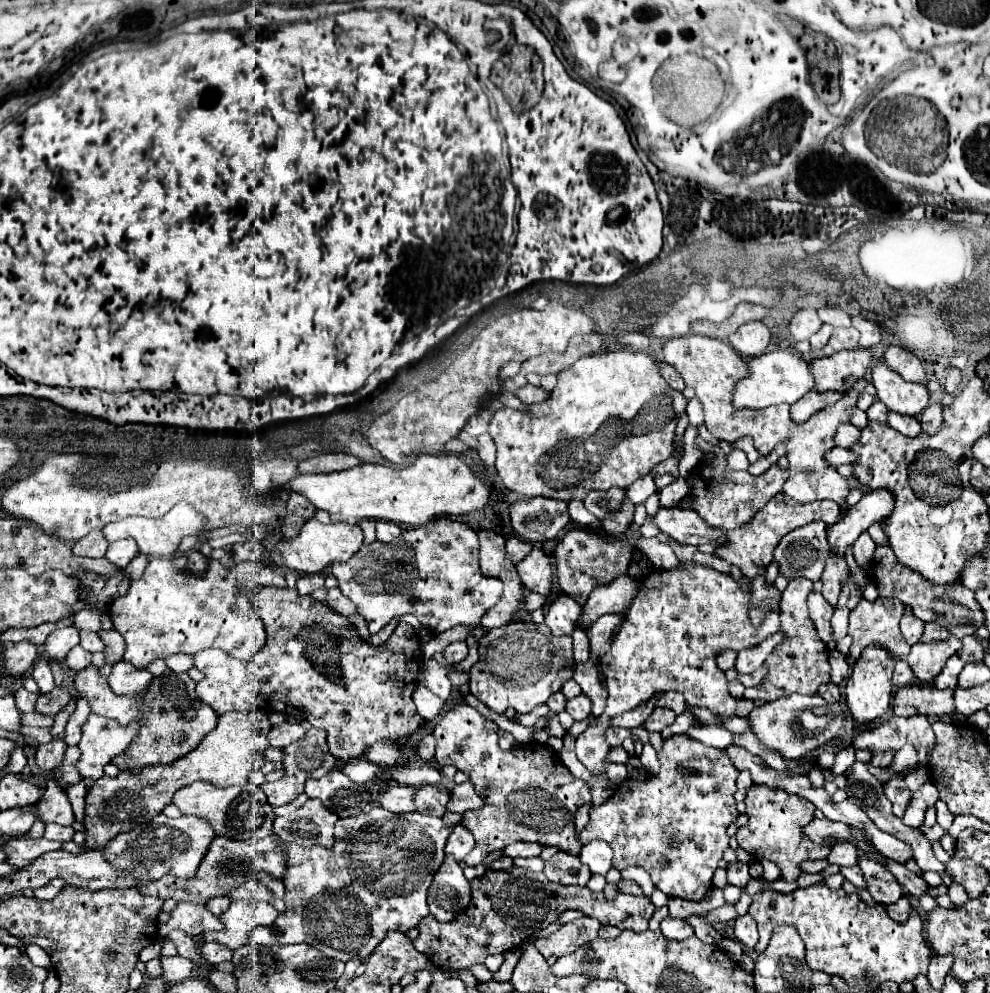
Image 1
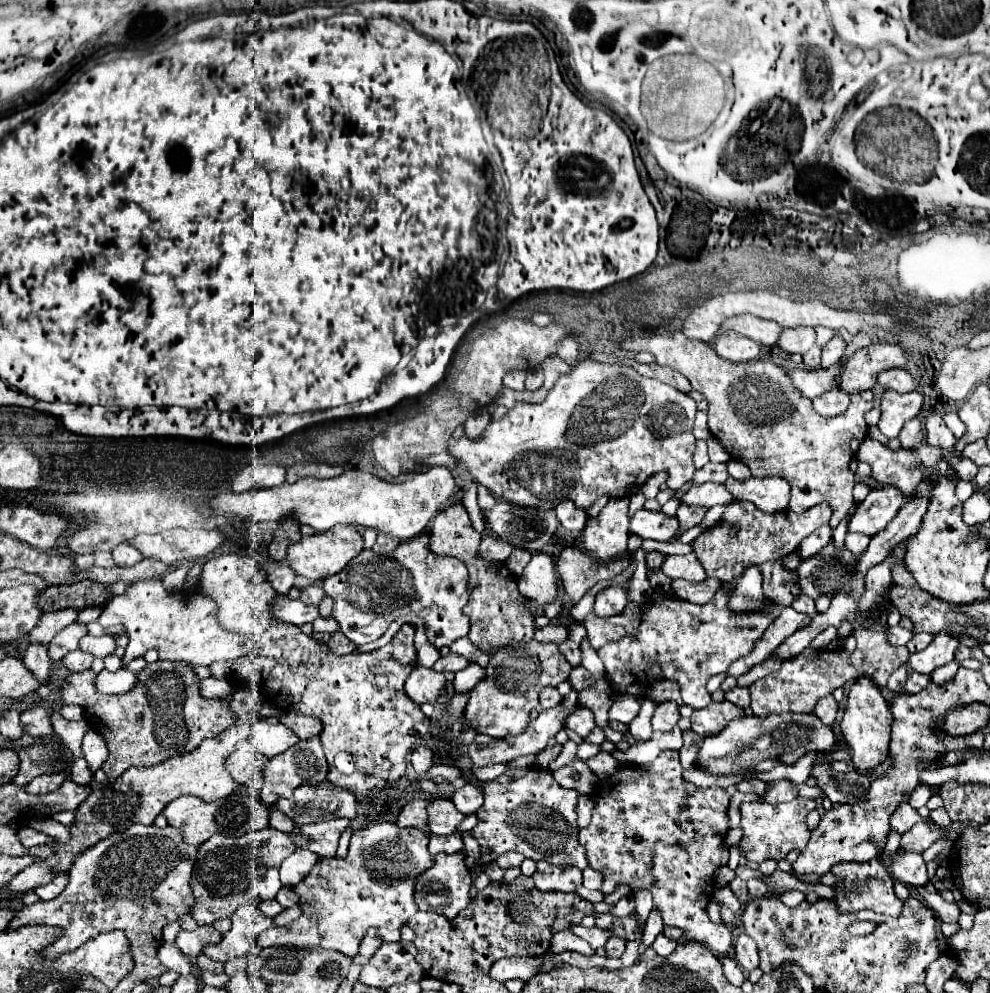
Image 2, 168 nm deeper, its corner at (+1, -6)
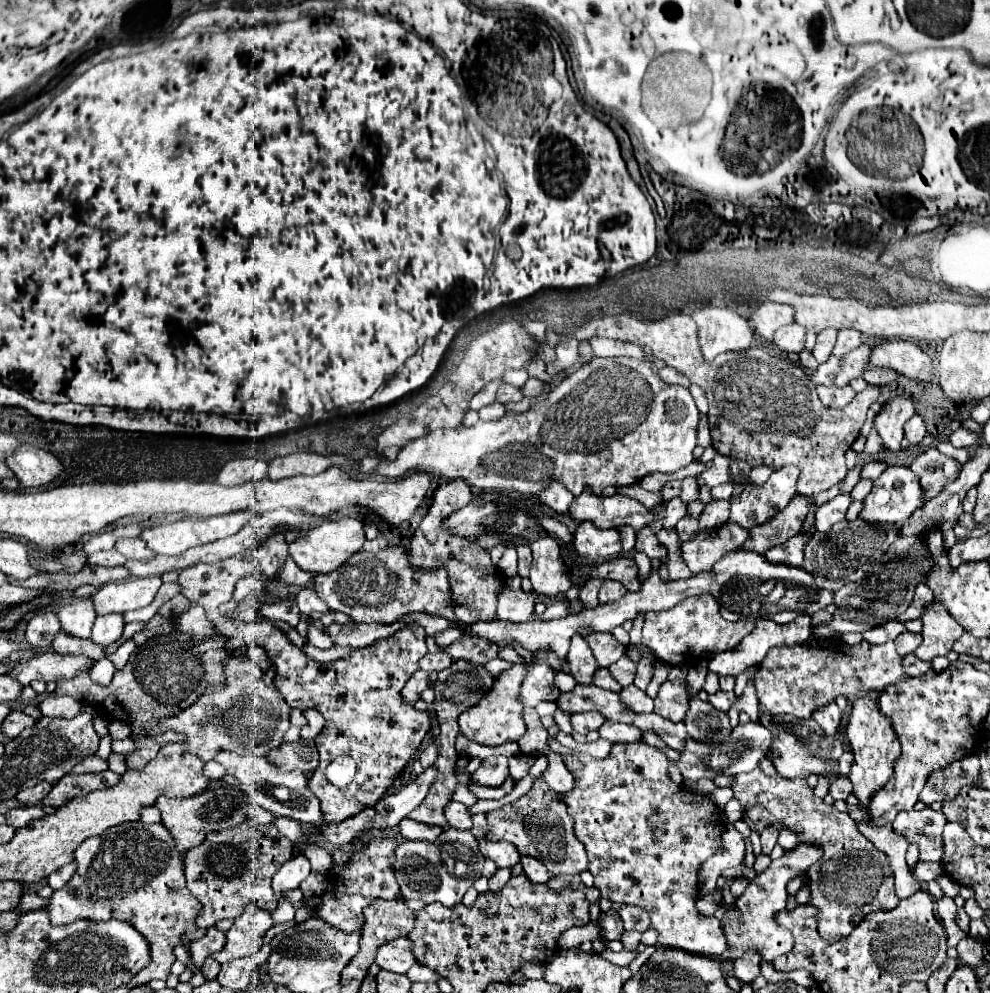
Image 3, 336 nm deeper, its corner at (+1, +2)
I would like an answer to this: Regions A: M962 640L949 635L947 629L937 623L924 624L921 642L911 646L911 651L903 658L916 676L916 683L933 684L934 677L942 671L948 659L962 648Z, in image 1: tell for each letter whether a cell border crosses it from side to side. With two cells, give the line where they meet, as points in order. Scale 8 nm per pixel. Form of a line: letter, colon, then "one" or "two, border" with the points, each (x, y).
A: two, border (949, 636), (939, 640), (921, 642)

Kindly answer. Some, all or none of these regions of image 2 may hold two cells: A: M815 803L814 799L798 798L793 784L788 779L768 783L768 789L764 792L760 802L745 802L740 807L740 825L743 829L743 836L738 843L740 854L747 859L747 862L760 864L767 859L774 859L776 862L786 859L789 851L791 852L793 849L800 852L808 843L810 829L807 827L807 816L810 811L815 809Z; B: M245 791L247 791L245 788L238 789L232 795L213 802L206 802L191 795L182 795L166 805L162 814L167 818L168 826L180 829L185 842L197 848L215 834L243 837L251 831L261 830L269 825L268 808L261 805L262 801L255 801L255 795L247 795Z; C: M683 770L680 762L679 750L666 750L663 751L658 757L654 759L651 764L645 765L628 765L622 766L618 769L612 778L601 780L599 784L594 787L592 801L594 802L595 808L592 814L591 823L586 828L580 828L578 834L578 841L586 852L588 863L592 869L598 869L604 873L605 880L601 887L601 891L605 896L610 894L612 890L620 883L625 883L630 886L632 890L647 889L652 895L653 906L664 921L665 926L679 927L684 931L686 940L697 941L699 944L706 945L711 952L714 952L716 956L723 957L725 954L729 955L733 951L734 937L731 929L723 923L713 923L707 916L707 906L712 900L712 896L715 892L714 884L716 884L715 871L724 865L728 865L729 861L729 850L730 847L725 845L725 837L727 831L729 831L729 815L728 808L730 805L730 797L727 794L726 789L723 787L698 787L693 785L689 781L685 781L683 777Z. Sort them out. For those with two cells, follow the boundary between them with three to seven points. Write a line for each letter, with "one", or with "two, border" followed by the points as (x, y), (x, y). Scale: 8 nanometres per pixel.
A: two, border (797, 798), (777, 803), (761, 801)
B: one
C: one

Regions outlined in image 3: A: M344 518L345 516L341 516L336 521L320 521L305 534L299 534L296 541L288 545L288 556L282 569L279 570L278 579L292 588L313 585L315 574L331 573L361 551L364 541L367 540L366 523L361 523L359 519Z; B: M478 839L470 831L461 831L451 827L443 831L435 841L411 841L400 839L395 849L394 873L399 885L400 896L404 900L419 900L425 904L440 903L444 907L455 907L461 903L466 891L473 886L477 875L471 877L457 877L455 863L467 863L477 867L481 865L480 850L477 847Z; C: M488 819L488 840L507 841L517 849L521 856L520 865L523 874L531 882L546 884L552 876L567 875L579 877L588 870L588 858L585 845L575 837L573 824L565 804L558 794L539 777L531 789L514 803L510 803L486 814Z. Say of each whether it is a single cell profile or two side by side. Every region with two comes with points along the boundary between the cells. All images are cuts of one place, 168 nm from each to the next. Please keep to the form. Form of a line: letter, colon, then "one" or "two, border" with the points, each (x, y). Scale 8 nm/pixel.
A: two, border (288, 556), (304, 570), (309, 570), (314, 574)
B: one
C: two, border (522, 856), (532, 856), (540, 860), (552, 875)

